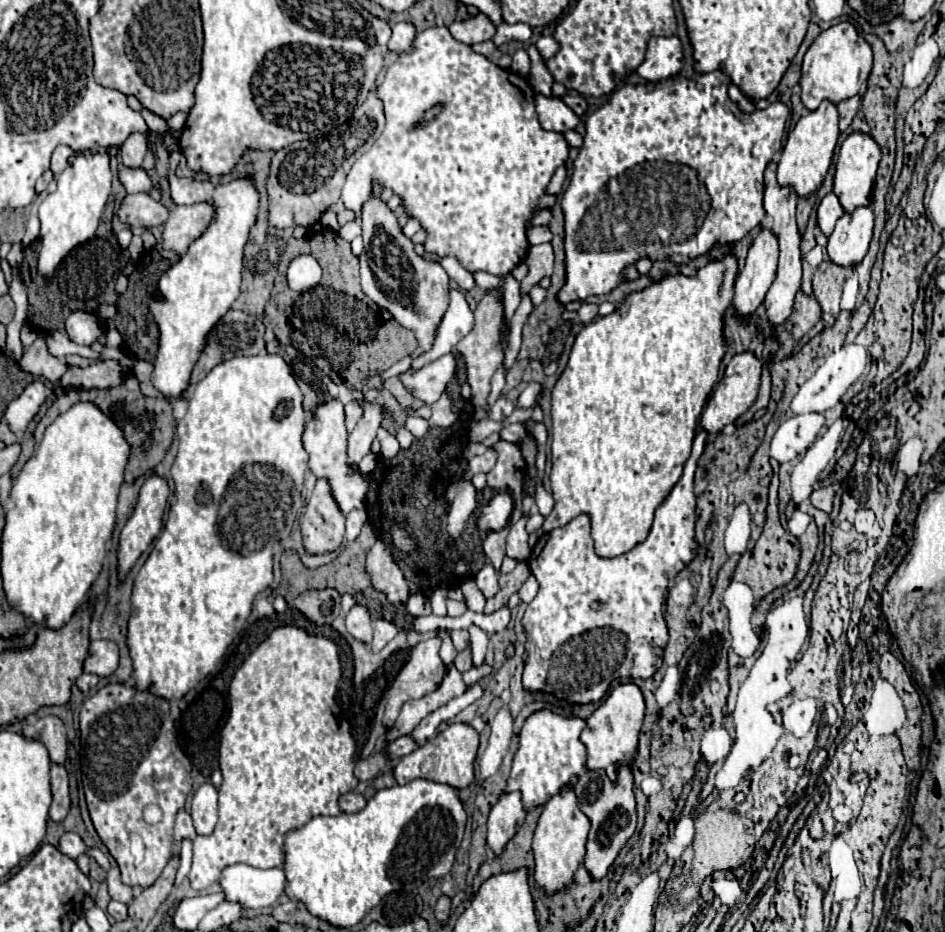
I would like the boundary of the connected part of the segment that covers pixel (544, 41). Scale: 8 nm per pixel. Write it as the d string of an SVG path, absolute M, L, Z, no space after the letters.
M540 37L538 43L536 43L538 51L540 51L540 57L544 59L544 63L550 59L550 55L554 55L554 51L558 51L558 43L554 43L554 37Z

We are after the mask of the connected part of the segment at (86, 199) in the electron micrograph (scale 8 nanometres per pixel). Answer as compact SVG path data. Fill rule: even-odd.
M80 151L70 157L68 167L58 177L58 187L40 203L40 259L38 271L46 277L60 265L60 261L74 249L78 243L92 239L102 211L106 207L108 195L112 189L112 171L110 171L110 155L108 153L92 153Z

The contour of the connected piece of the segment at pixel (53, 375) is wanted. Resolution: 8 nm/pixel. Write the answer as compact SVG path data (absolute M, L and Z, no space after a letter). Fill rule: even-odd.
M36 339L30 347L24 349L20 367L34 377L46 377L48 381L60 381L66 371L66 363L48 353L44 339Z

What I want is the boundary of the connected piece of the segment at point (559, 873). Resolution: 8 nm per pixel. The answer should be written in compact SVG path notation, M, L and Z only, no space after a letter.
M566 785L562 787L562 791L558 791L558 795L552 795L548 799L548 803L542 809L542 815L538 819L538 827L534 833L534 859L536 859L536 867L534 867L534 879L540 887L546 889L546 893L554 893L562 887L566 887L574 873L578 871L578 867L582 865L584 859L584 845L586 845L586 837L590 831L590 819L586 819L586 815L582 815L582 809L578 807L578 797L574 795L574 787Z

